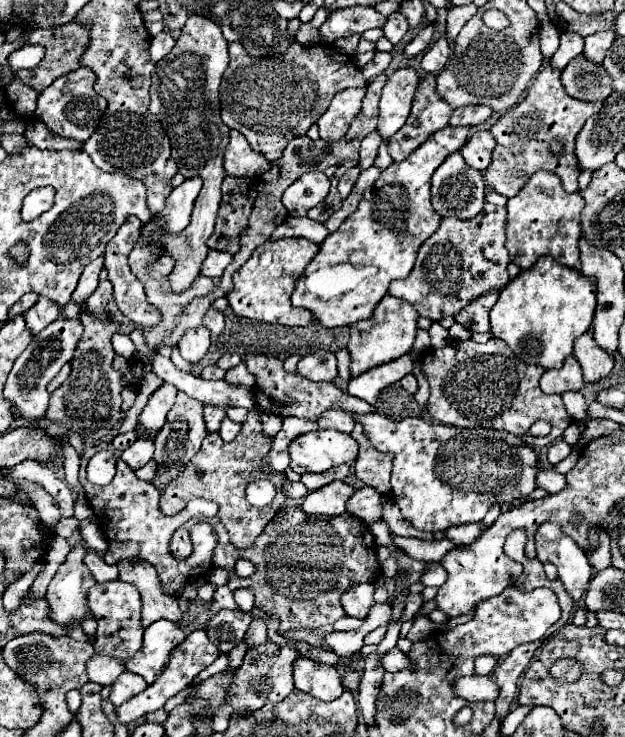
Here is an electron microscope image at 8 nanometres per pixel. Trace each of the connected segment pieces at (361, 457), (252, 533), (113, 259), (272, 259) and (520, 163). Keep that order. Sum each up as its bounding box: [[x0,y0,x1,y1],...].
[[352,425,392,495],[160,411,286,549],[104,215,160,327],[226,239,318,327],[484,65,600,199]]

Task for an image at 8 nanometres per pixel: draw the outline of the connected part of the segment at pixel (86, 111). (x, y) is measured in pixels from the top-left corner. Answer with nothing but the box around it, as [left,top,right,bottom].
[34,67,106,141]

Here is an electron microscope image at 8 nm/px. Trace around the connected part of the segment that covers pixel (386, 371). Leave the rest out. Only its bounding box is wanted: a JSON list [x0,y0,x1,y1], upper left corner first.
[348,355,414,405]

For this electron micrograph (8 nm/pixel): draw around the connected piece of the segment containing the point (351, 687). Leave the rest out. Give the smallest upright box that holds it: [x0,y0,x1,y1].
[342,669,362,691]

